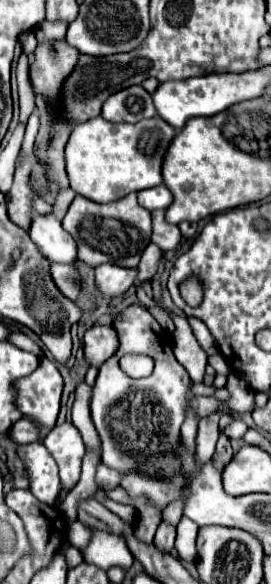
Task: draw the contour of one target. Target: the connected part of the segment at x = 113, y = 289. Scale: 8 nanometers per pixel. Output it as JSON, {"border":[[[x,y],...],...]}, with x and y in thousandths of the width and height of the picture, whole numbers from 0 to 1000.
{"border":[[[358,455],[351,483],[365,500],[395,507],[446,507],[506,483],[506,459],[446,459],[446,455]]]}

